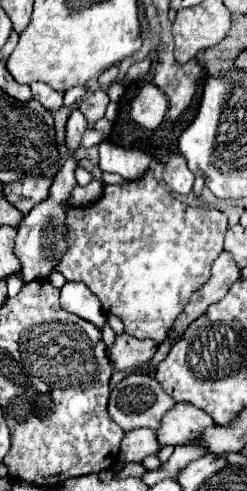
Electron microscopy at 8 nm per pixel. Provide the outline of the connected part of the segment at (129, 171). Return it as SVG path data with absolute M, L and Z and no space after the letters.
M105 139L99 145L99 167L103 171L119 173L127 181L141 177L149 169L149 163L151 163L151 157L145 155L143 151L137 151L137 149L127 151L123 147L113 145L109 139Z

